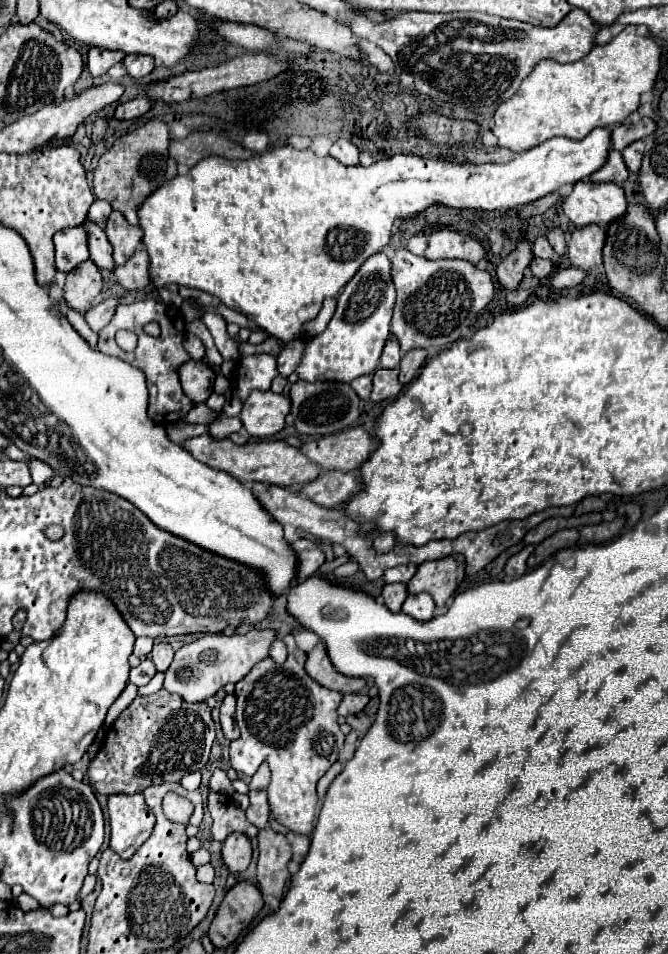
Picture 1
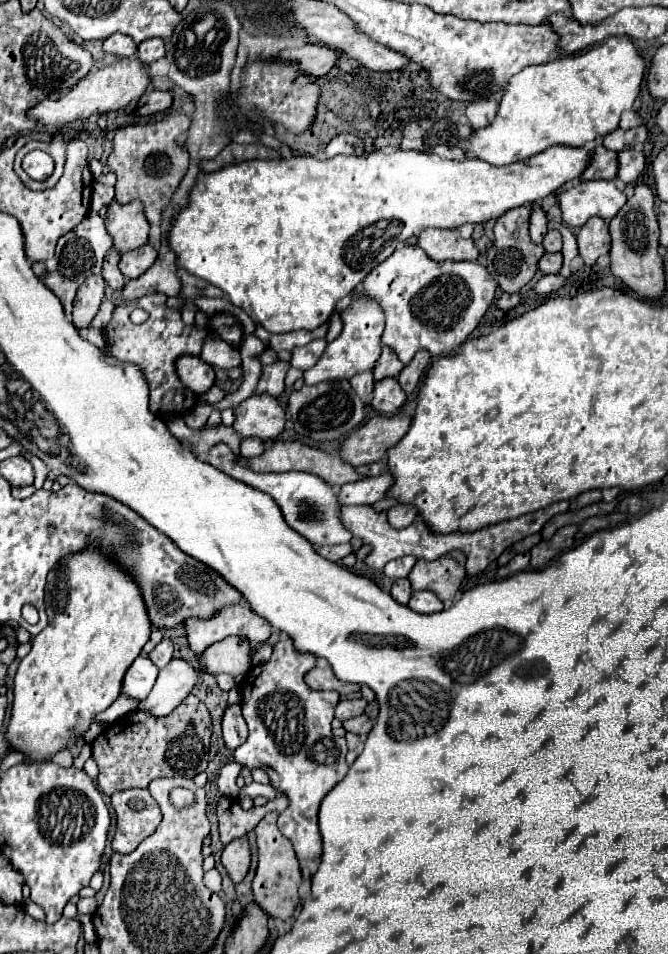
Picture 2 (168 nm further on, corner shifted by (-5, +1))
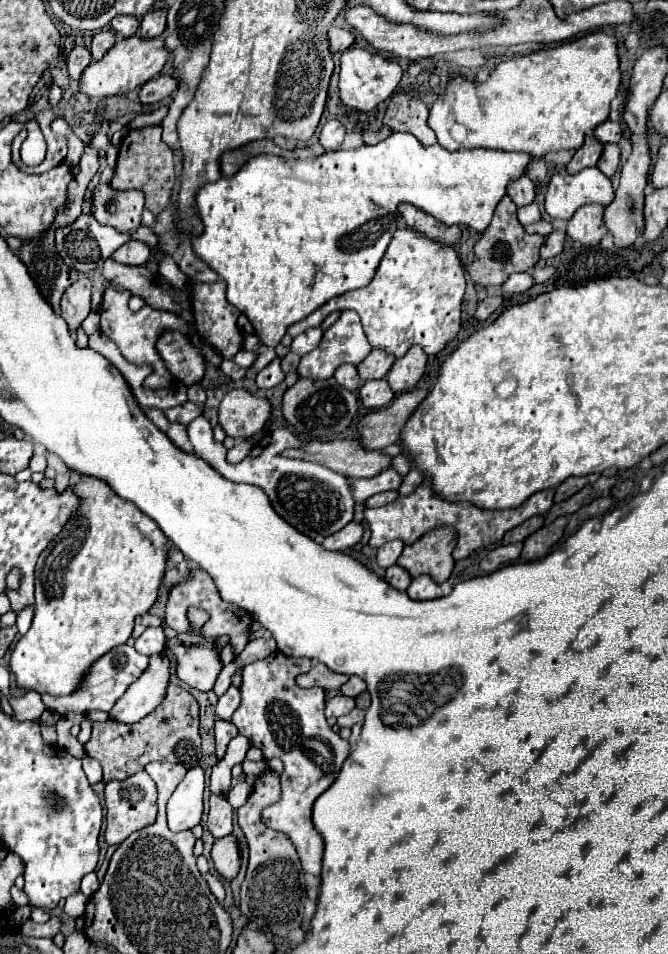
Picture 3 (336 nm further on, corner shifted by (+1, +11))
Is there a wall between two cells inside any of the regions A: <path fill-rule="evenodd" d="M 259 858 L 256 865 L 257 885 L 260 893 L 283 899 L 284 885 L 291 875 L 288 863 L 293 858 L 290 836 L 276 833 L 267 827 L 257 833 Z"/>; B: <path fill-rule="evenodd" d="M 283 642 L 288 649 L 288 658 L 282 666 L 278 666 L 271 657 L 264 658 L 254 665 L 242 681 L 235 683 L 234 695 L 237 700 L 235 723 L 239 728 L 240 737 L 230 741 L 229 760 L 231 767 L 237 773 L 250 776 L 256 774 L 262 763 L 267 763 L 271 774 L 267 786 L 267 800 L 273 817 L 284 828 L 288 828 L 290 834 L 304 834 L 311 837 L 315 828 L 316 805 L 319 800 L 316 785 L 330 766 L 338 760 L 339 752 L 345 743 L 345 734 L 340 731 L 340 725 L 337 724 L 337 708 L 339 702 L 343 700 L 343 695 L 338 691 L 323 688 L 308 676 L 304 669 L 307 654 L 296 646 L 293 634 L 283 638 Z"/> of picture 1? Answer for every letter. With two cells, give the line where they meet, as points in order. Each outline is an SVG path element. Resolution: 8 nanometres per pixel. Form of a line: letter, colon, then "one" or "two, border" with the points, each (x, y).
A: one
B: one

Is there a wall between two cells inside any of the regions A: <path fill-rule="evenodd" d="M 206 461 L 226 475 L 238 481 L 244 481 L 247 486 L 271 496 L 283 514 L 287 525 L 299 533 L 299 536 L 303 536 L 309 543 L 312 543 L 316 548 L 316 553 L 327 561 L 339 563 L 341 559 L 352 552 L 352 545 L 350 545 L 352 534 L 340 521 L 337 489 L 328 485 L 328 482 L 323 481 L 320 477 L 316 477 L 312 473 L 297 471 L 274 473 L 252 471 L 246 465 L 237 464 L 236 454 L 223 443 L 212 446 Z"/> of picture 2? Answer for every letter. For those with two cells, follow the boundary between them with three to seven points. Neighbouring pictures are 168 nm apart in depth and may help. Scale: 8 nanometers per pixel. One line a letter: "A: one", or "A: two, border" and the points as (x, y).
A: two, border (349, 543), (322, 545), (316, 548)

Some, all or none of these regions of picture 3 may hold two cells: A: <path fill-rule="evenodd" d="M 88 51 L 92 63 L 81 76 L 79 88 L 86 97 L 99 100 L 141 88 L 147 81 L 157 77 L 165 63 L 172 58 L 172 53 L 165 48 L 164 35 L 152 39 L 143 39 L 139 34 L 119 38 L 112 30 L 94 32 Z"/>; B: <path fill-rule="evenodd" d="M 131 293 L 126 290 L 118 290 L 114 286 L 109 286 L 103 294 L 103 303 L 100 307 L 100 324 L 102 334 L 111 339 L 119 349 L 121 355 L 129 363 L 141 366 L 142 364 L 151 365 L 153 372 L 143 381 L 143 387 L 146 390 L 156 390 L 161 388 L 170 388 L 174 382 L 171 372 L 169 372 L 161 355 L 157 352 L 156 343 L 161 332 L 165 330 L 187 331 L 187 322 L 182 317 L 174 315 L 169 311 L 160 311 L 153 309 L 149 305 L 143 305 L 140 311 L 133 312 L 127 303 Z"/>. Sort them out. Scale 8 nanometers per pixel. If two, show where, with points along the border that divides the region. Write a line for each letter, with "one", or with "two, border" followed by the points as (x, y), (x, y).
A: two, border (119, 38), (101, 58), (92, 62)
B: one

